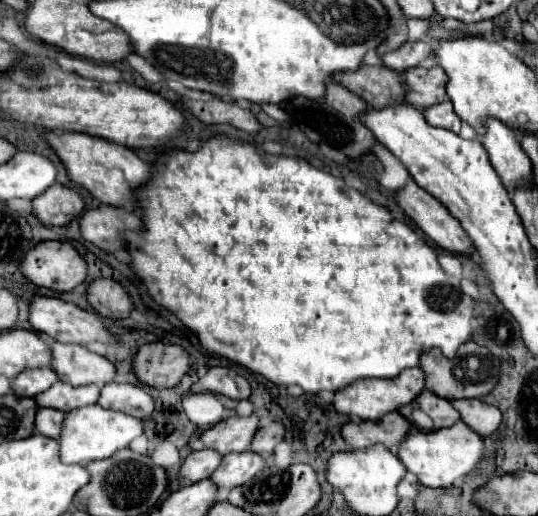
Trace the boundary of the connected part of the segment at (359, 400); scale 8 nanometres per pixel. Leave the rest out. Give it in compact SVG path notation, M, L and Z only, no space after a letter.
M419 368L403 370L399 378L363 378L359 382L351 382L347 390L337 390L333 398L333 406L337 412L355 416L361 420L379 420L383 414L397 410L403 404L409 404L415 400L415 396L425 388L425 376Z

